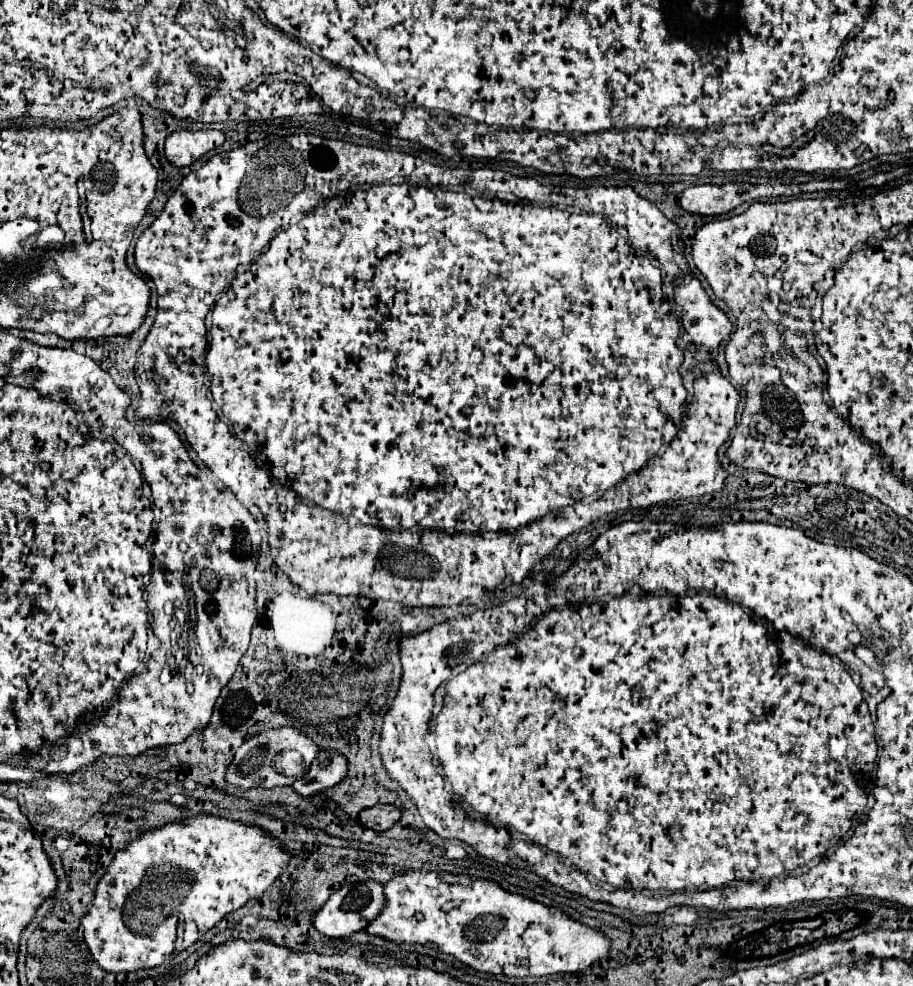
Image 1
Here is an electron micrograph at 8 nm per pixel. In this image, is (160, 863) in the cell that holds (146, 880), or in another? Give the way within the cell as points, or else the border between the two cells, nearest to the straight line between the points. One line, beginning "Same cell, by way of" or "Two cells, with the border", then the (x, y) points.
Same cell, by way of (150, 870)

